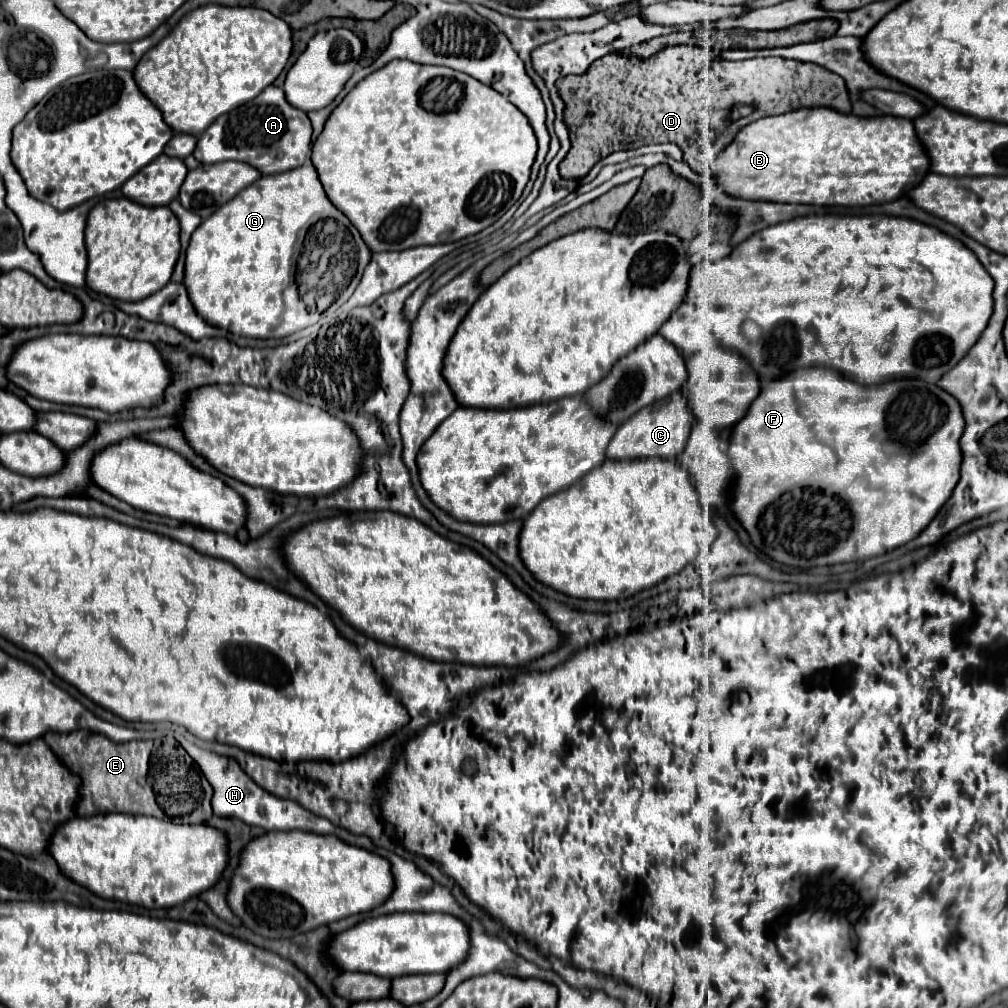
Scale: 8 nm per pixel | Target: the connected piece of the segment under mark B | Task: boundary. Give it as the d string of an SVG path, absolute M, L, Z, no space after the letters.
M816 109L816 111L790 111L788 115L776 115L776 117L764 117L758 119L750 125L746 125L744 129L738 131L738 135L734 137L734 141L722 149L714 161L714 173L718 177L718 183L722 185L724 193L728 195L736 195L738 199L746 199L746 201L770 201L770 203L804 203L804 205L820 205L820 207L866 207L872 203L888 203L894 201L902 195L906 195L912 187L916 187L916 183L920 183L920 179L924 179L924 175L930 169L930 159L924 153L924 147L920 145L920 141L916 139L916 131L914 131L914 123L910 119L902 119L902 117L872 117L872 119L864 119L864 117L856 117L856 115L836 115L836 111L824 111L824 109Z

